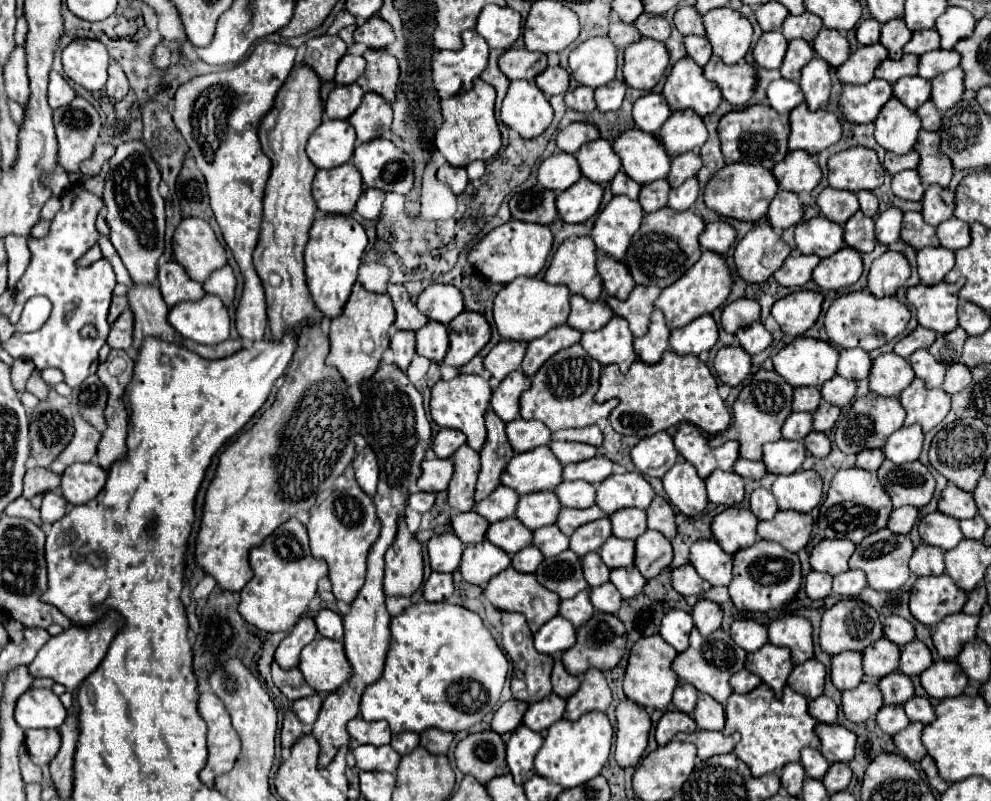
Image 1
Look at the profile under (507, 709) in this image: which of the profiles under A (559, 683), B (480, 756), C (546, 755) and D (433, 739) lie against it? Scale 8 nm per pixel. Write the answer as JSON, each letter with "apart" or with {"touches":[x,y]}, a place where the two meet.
{"A":"apart","B":{"touches":[494,731]},"C":"apart","D":"apart"}

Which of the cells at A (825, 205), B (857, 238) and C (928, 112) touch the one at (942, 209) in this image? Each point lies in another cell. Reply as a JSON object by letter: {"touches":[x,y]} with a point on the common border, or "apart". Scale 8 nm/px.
{"A":"apart","B":"apart","C":"apart"}

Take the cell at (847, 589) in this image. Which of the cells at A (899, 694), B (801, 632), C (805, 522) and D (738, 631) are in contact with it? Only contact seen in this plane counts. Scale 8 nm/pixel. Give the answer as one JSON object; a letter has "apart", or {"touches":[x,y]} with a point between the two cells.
{"A":"apart","B":"apart","C":"apart","D":"apart"}

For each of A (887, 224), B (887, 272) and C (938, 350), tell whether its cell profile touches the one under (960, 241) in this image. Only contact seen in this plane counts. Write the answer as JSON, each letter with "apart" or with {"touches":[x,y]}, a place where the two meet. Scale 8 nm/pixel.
{"A":"apart","B":"apart","C":"apart"}

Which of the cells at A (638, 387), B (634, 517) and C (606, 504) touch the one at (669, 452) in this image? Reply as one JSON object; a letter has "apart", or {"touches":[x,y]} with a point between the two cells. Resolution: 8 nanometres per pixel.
{"A":{"touches":[653,434]},"B":"apart","C":{"touches":[641,473]}}

